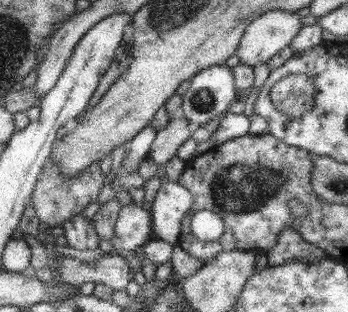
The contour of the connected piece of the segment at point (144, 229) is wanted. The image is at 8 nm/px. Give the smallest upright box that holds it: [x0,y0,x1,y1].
[109,204,152,251]

